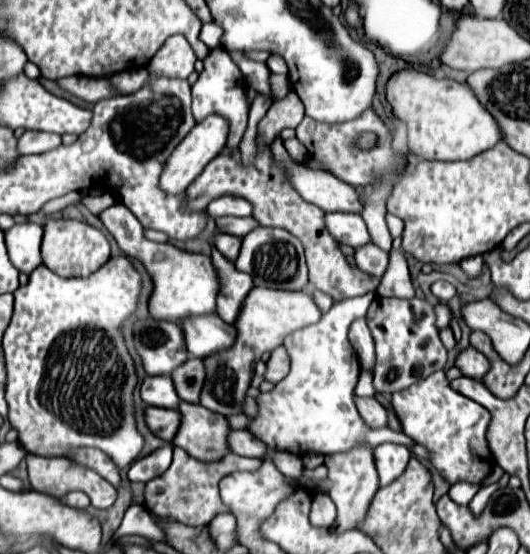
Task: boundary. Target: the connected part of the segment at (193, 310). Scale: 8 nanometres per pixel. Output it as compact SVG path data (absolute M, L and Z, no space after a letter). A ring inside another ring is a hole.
M114 204L100 214L106 230L116 238L120 250L126 256L140 258L146 266L148 274L154 280L154 292L150 298L150 316L156 320L182 322L192 316L216 314L216 298L220 290L220 278L216 268L212 266L210 256L192 254L174 248L172 244L158 244L144 236L144 228L138 218L122 204Z

